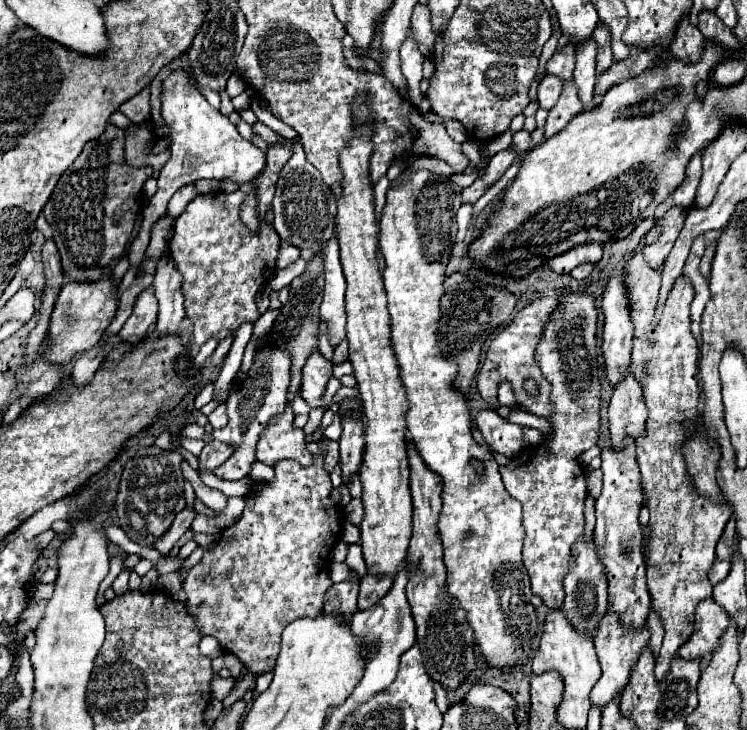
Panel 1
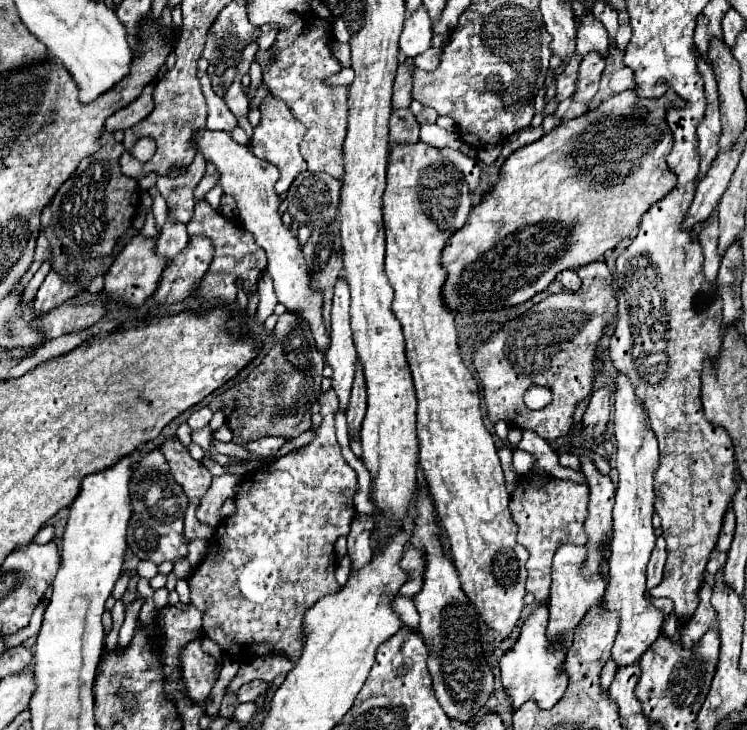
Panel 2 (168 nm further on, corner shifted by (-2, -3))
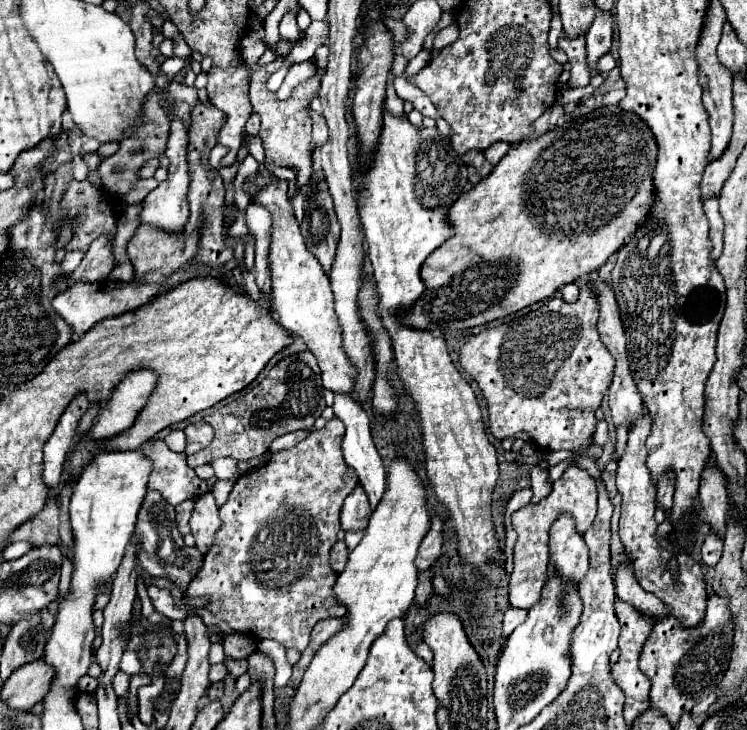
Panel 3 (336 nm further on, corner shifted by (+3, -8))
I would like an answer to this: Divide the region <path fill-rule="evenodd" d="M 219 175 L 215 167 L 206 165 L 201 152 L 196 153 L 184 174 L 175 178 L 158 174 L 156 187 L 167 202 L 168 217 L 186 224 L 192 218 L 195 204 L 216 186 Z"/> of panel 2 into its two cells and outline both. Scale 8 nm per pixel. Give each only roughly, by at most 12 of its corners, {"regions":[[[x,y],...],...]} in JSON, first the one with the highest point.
{"regions":[[[196,153],[187,172],[159,176],[157,190],[168,217],[186,224],[198,202],[194,188],[206,172]],[[206,165],[206,172],[194,188],[195,200],[205,198],[219,179],[218,170]]]}

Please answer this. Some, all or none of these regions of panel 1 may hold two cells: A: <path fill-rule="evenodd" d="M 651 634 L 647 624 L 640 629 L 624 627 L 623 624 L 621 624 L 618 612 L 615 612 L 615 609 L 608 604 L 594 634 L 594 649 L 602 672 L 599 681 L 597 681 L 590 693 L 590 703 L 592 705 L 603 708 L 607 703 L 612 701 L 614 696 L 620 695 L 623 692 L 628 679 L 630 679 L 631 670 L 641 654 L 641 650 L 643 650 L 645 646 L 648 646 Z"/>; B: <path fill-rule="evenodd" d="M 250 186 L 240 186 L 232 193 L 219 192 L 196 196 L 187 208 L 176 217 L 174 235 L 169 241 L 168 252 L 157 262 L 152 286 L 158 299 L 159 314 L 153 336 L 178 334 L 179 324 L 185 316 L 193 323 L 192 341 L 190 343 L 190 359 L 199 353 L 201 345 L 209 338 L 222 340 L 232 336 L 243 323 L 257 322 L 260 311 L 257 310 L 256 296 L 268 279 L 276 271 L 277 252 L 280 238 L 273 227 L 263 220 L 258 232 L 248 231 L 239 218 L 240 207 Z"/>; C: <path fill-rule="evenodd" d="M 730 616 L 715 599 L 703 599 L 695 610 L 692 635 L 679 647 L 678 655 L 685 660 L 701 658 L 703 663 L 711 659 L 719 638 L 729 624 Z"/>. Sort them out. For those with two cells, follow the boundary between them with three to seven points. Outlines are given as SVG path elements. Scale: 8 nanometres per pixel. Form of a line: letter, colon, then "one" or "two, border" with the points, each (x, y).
A: one
B: two, border (169, 252), (182, 276), (181, 292), (184, 297), (183, 306), (186, 315)
C: one

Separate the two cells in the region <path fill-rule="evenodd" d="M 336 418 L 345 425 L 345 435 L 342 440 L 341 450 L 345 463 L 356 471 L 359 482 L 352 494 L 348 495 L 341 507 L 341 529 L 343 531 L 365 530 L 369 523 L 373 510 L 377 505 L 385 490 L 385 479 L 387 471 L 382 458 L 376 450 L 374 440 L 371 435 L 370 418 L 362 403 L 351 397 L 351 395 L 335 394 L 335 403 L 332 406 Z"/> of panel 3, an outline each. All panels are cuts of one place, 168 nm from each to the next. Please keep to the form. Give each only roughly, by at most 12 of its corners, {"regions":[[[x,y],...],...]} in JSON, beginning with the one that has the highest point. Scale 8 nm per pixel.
{"regions":[[[351,395],[332,406],[345,425],[341,450],[376,510],[387,471],[370,418]],[[357,483],[341,507],[341,529],[365,530],[372,512]]]}

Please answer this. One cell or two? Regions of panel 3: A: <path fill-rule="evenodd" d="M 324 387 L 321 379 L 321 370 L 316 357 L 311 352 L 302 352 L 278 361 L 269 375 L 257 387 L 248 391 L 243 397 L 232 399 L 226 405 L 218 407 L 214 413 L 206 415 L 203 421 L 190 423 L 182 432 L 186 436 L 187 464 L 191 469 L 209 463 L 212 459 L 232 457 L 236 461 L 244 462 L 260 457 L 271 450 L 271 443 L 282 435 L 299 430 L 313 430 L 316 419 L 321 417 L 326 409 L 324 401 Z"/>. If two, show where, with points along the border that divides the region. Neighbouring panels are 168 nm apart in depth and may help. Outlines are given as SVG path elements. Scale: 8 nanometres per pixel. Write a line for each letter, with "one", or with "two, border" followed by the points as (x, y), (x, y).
A: two, border (203, 420), (213, 430), (212, 440), (199, 451), (187, 456)

